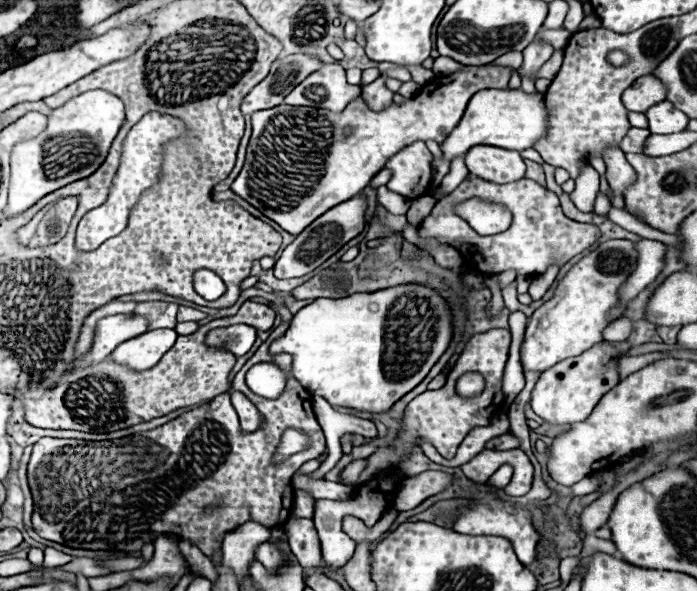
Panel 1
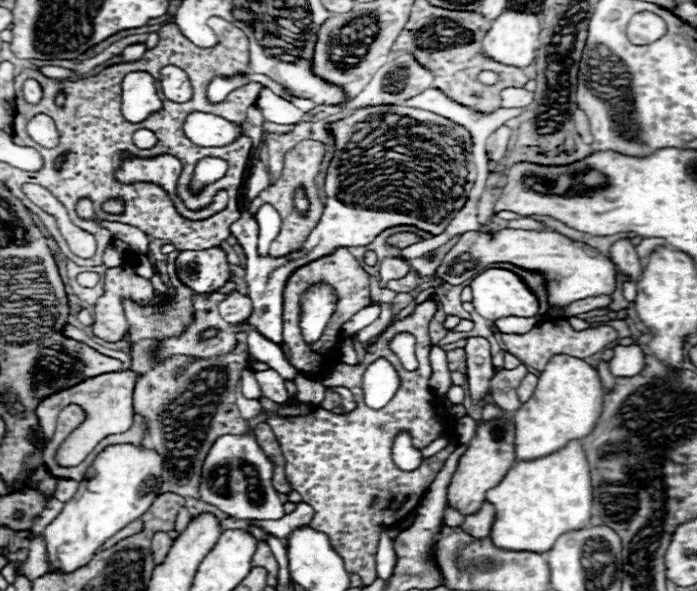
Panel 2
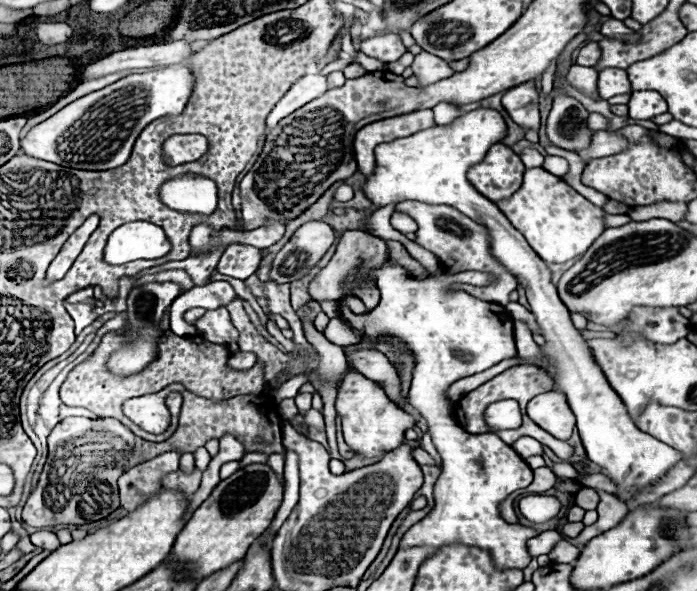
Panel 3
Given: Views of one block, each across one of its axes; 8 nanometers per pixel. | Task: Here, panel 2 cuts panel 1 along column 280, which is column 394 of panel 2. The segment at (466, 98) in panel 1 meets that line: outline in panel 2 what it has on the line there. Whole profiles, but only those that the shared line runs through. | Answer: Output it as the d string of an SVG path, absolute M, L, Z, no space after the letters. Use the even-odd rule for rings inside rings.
M392 104L366 106L366 108L358 108L356 112L352 112L350 116L344 116L338 122L328 124L328 132L336 140L336 150L332 154L326 180L324 180L324 192L326 192L324 204L326 206L324 206L320 224L308 234L300 252L292 252L290 256L282 256L282 258L258 256L258 222L248 212L248 208L244 208L238 222L230 226L230 232L238 238L248 258L246 260L246 284L248 284L248 296L252 300L252 314L248 316L246 322L252 324L268 340L276 340L276 344L282 344L284 284L296 268L300 268L302 264L308 264L310 260L318 260L320 256L330 254L338 246L346 246L346 248L366 246L380 232L394 228L394 226L416 226L428 234L444 232L450 220L462 210L466 196L470 194L476 182L476 176L478 176L474 156L470 152L472 150L470 132L454 124L452 120L446 120L428 110L392 106Z

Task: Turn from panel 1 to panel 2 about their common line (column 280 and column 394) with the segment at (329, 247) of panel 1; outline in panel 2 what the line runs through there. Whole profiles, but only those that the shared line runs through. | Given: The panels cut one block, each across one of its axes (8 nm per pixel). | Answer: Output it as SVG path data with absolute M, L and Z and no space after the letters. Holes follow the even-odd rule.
M400 254L396 256L386 256L382 262L380 262L380 276L382 276L382 282L388 282L392 278L404 278L410 270L410 262L406 262Z

